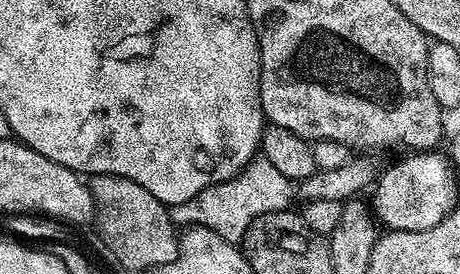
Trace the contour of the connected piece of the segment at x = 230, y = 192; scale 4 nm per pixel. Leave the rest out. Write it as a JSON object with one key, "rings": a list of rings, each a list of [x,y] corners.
{"rings":[[[256,155],[235,176],[211,184],[201,190],[189,202],[176,204],[170,209],[171,222],[176,226],[194,226],[208,228],[229,243],[238,245],[242,241],[245,230],[261,214],[270,212],[286,212],[297,200],[296,181],[285,178],[263,155]]]}

